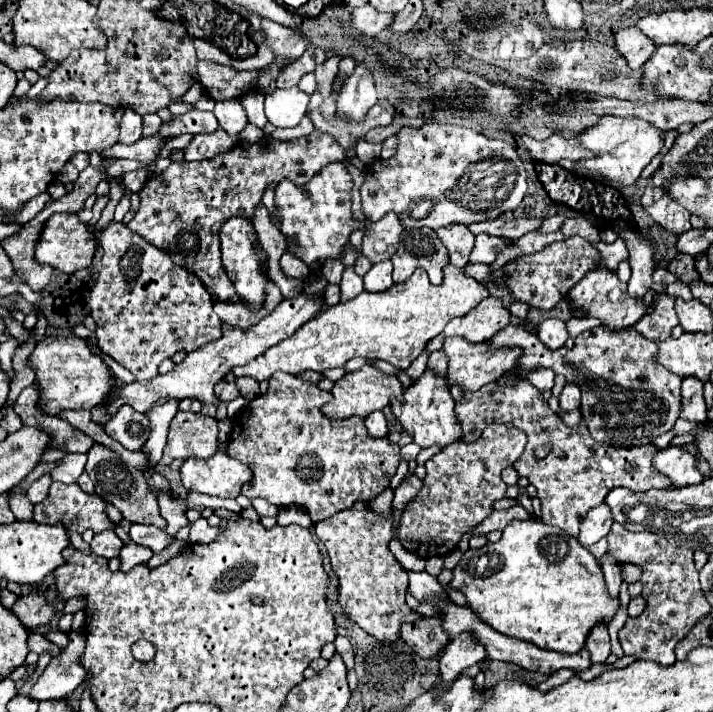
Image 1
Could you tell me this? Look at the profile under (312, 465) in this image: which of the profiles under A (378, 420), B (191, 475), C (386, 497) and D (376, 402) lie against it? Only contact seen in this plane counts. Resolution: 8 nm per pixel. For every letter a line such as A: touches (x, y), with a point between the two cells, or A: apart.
A: touches (369, 433)
B: touches (243, 463)
C: touches (379, 493)
D: touches (336, 418)

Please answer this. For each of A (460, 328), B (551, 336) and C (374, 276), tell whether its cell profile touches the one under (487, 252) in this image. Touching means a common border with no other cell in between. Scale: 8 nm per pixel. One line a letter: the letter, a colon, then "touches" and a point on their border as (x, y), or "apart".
A: apart
B: apart
C: apart

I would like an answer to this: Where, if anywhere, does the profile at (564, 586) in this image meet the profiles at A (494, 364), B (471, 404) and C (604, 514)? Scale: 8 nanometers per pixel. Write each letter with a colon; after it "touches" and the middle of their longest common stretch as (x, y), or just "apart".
A: apart
B: touches (558, 527)
C: touches (581, 543)

